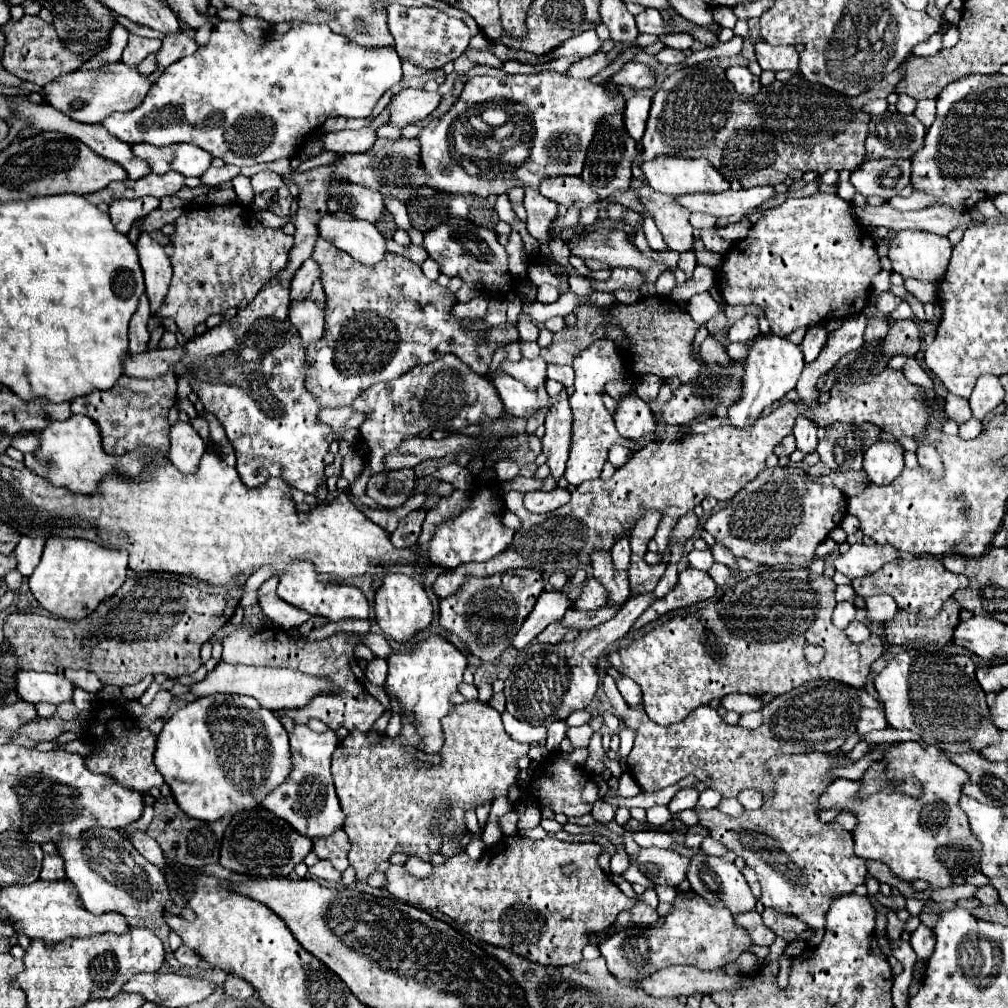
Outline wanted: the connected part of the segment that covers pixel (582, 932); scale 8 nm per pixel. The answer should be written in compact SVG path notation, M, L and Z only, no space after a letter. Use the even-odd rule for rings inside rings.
M523 835L503 837L493 847L487 847L479 859L471 859L467 853L461 853L453 859L447 859L441 865L433 867L429 877L411 875L405 865L391 865L385 871L385 885L395 899L419 907L423 911L439 911L451 917L465 933L473 939L503 947L541 965L573 965L581 961L581 949L589 943L589 935L601 933L607 929L621 911L631 909L637 899L629 899L611 877L599 867L597 855L601 853L601 845L597 843L563 843L555 837L545 839L529 839ZM573 863L575 873L565 875L563 865Z

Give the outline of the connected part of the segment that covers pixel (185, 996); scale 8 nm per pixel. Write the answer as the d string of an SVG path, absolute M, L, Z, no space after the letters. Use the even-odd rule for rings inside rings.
M137 973L121 991L139 993L147 1001L161 1003L165 1007L187 1007L191 1003L207 999L217 985L209 979L195 979L175 973Z

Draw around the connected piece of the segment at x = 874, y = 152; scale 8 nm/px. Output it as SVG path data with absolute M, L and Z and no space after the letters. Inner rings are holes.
M885 113L871 117L869 135L865 139L865 161L871 159L911 159L921 149L925 139L925 127L913 115Z

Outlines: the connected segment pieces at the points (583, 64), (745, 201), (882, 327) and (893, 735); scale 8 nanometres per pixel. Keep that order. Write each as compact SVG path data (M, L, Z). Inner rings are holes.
M599 51L595 55L591 55L591 57L585 57L585 59L579 59L577 63L573 63L569 67L567 75L571 75L571 77L587 77L589 79L589 77L601 73L603 69L607 69L609 65L611 65L609 55L605 51Z
M751 187L751 189L727 189L723 193L693 193L675 197L675 201L687 211L701 211L713 217L735 217L749 209L761 207L775 195L773 187Z
M869 317L867 329L865 329L865 341L875 341L875 339L883 339L889 331L889 321L887 319L879 319L879 317Z
M887 727L884 730L875 730L864 735L864 741L870 744L893 743L913 740L926 746L927 743L917 733L909 730L896 730Z

